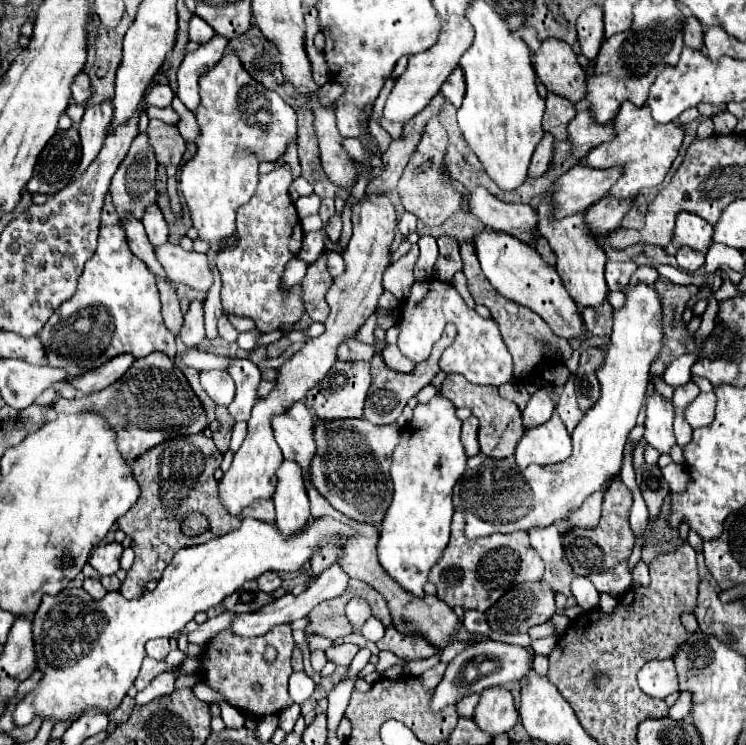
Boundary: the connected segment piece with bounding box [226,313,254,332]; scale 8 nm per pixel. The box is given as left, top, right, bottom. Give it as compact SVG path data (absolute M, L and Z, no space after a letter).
M226 313L226 317L228 317L228 321L232 323L238 332L246 332L254 329L254 321L252 321L252 319L238 317L238 315L228 315L228 313Z

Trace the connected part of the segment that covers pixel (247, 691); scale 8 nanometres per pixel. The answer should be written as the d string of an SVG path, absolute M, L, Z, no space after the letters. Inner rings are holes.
M278 625L276 629L256 639L236 637L234 633L224 631L216 639L206 643L204 653L200 655L200 667L196 675L204 677L212 689L220 691L228 699L230 705L260 719L270 713L280 713L282 709L292 705L292 699L288 695L288 677L292 673L292 667L290 667L292 649L294 649L294 639L292 639L292 631L288 625L282 625L282 627ZM268 645L276 649L274 661L266 661L264 657L264 649ZM254 683L262 685L262 693L254 693L252 689Z

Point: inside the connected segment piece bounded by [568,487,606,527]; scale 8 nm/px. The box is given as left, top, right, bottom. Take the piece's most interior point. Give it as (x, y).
(589, 513)

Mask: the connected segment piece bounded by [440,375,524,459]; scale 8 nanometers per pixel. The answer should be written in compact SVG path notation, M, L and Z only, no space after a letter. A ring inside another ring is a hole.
M448 375L446 381L442 383L440 393L450 399L454 405L458 407L466 407L472 411L472 415L478 417L480 427L478 427L478 443L480 443L480 451L486 457L492 459L506 459L514 455L514 449L518 445L518 441L522 439L524 427L522 427L522 415L518 411L518 407L512 401L506 401L498 395L498 391L494 387L488 385L472 385L468 381L464 381L464 377L460 375Z

